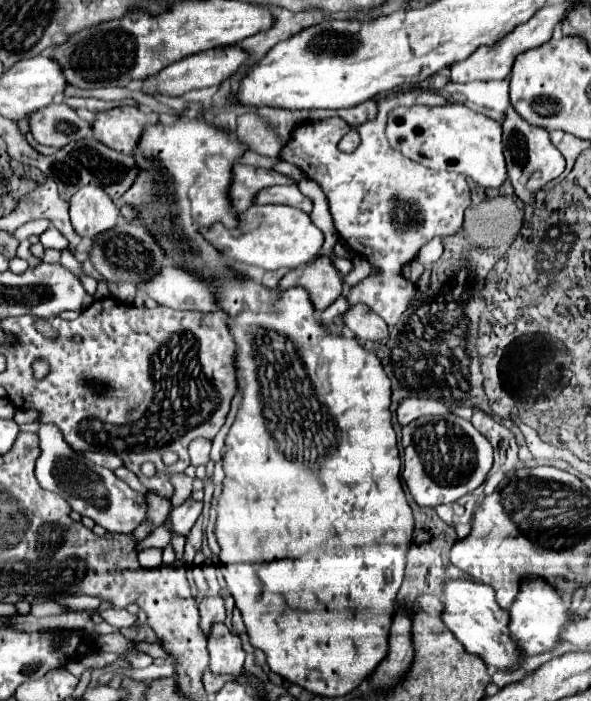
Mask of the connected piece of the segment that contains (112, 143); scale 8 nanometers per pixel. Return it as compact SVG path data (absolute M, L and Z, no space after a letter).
M118 106L112 110L96 112L92 120L92 134L104 146L122 154L132 154L146 124L156 124L156 112L140 110L138 106Z

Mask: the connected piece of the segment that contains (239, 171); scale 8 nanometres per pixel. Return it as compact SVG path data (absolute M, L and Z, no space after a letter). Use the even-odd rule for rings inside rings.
M236 164L234 182L230 186L230 192L242 192L242 194L230 194L236 212L246 212L252 206L256 194L274 184L294 184L294 180L276 170ZM236 188L240 188L240 190L236 190Z

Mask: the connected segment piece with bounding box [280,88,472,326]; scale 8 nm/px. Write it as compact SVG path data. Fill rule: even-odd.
M414 88L398 92L394 96L378 98L376 104L376 118L366 120L356 128L360 134L360 144L352 154L344 154L338 148L338 142L350 130L350 124L346 124L342 118L324 118L300 124L284 146L280 158L294 166L300 166L308 178L320 184L328 198L330 214L340 238L356 254L366 256L374 266L382 270L378 276L370 276L352 286L346 292L348 304L366 304L370 310L380 314L388 326L394 326L416 294L416 286L400 276L400 268L412 262L418 250L434 236L450 236L452 228L458 232L462 228L464 210L470 206L472 198L466 176L432 170L418 162L412 162L410 158L404 158L388 144L384 134L386 116L394 108L414 104L442 106L446 100L440 94ZM400 208L412 210L404 224L396 220L396 212Z

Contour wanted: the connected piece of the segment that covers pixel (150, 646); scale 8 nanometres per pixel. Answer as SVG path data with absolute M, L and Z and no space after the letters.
M142 641L137 643L137 648L150 655L152 658L170 658L168 653L157 643Z

